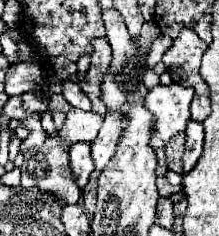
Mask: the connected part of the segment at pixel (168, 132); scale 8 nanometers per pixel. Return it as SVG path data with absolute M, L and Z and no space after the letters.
M159 84L159 86L149 90L149 94L145 98L145 108L151 110L153 116L155 116L155 132L153 132L153 138L151 138L153 148L165 148L177 132L185 130L185 126L189 122L191 100L193 100L193 88L185 88L181 84L171 84L171 86Z

